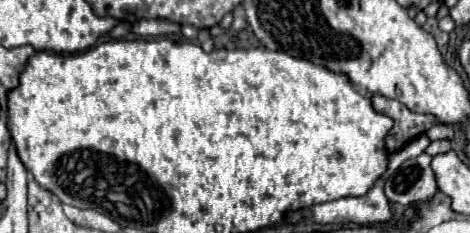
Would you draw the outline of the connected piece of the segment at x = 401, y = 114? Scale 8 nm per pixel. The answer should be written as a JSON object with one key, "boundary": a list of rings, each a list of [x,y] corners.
{"boundary":[[[370,95],[372,107],[378,113],[388,115],[394,125],[390,129],[390,133],[386,135],[384,143],[386,143],[386,151],[388,153],[396,153],[402,147],[406,147],[412,139],[420,137],[422,133],[426,133],[434,123],[436,117],[426,115],[426,113],[416,113],[410,111],[406,105],[402,105],[400,101],[392,101],[392,99],[384,99],[382,95]]]}

